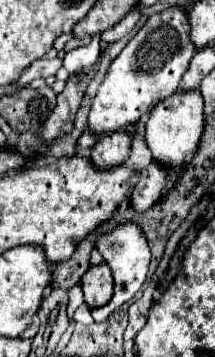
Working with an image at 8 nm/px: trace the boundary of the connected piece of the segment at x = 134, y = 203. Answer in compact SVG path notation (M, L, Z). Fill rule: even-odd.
M151 163L147 169L143 169L139 173L139 181L133 187L131 197L129 197L131 207L139 213L151 209L159 201L161 191L165 189L167 181L169 181L167 171L163 167L159 167L157 163Z

